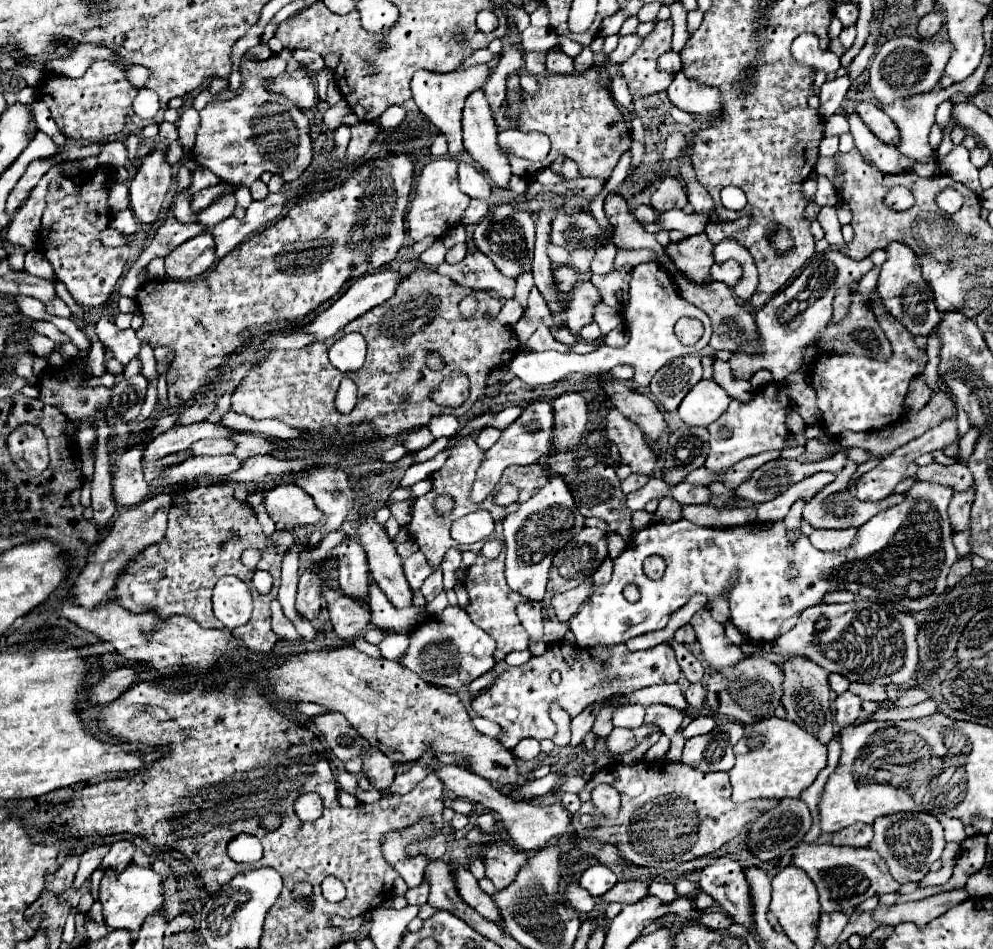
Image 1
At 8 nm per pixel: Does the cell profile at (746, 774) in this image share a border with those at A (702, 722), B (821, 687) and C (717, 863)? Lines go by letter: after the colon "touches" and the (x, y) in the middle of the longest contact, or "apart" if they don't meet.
A: apart
B: touches (806, 731)
C: apart

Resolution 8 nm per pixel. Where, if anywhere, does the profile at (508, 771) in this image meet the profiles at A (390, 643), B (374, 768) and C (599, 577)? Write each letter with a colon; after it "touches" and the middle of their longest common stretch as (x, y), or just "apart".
A: touches (390, 659)
B: touches (384, 754)
C: apart

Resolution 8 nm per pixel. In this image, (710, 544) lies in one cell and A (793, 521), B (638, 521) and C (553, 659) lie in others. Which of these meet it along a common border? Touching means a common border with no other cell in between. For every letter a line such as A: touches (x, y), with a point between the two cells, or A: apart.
A: touches (787, 531)
B: touches (646, 526)
C: touches (597, 645)

